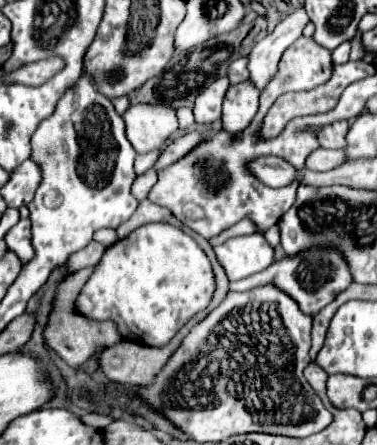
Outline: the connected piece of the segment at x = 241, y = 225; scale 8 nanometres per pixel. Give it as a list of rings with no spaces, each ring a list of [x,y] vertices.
[[[242,219],[242,221],[238,221],[238,223],[234,223],[232,227],[228,227],[226,231],[222,231],[220,235],[212,237],[212,239],[210,239],[210,245],[216,247],[216,245],[224,243],[224,241],[230,239],[230,237],[236,237],[236,235],[250,235],[250,233],[258,233],[258,231],[260,231],[260,229],[258,229],[250,219]]]

